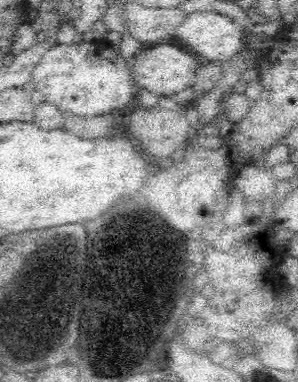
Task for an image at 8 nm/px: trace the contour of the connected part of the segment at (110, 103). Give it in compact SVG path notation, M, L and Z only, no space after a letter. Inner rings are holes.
M105 42L57 44L35 65L29 89L40 92L46 101L62 113L70 111L78 117L96 117L124 109L136 96L137 88L130 70L130 61L121 56L117 47Z

